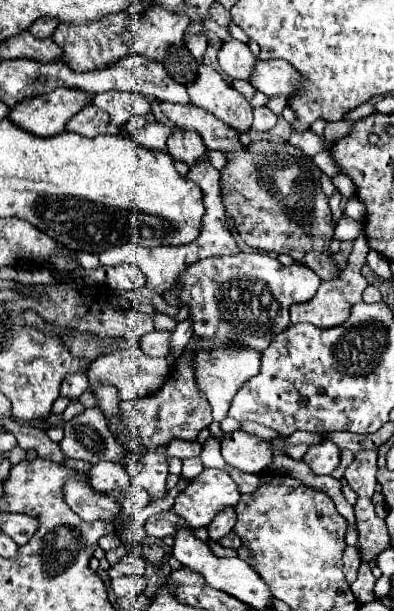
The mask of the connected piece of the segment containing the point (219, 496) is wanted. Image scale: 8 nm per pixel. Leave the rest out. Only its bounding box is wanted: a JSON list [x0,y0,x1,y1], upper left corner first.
[171,468,239,528]

